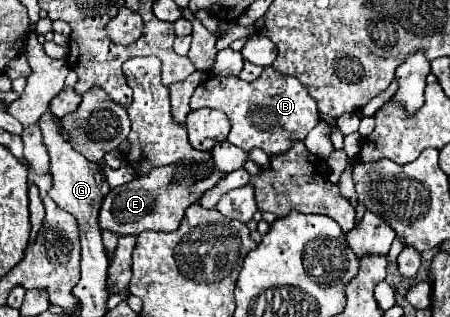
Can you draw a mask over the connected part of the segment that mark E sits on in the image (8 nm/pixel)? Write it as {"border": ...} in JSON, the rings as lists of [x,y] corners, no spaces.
{"border":[[[209,160],[209,164],[169,164],[155,168],[147,176],[111,188],[101,206],[99,228],[115,232],[119,236],[137,236],[145,230],[173,232],[177,230],[185,208],[197,202],[205,190],[213,188],[221,176],[223,172],[213,168],[213,160]]]}

